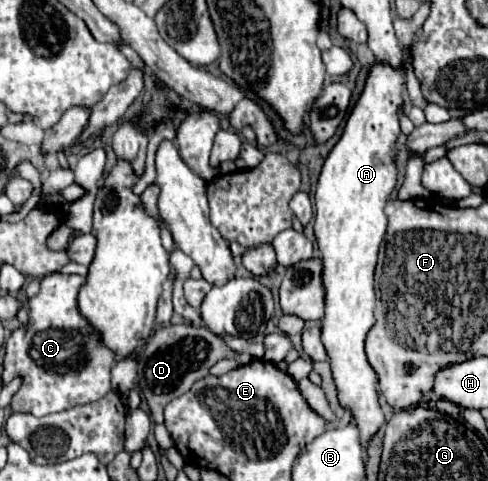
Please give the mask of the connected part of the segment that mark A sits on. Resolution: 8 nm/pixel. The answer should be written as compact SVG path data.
M377 61L367 77L367 83L359 101L355 103L347 119L347 125L339 143L333 147L333 151L325 159L323 171L317 181L317 191L315 191L315 239L321 251L321 259L323 259L323 289L327 295L325 315L321 321L321 339L327 349L339 405L351 411L353 423L359 427L359 433L361 433L363 449L367 449L371 437L385 423L385 415L379 405L379 381L365 355L365 337L367 337L367 331L375 325L375 317L373 317L375 279L373 275L375 275L379 245L383 243L385 229L387 229L387 217L383 209L391 191L397 185L397 167L393 163L391 147L397 141L397 135L401 133L399 111L403 109L403 103L405 103L405 67L393 69L389 63Z

